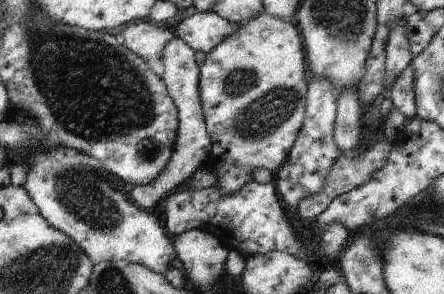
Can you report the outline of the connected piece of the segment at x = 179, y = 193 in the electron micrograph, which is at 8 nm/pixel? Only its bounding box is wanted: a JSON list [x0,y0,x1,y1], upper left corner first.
[162,182,302,259]

